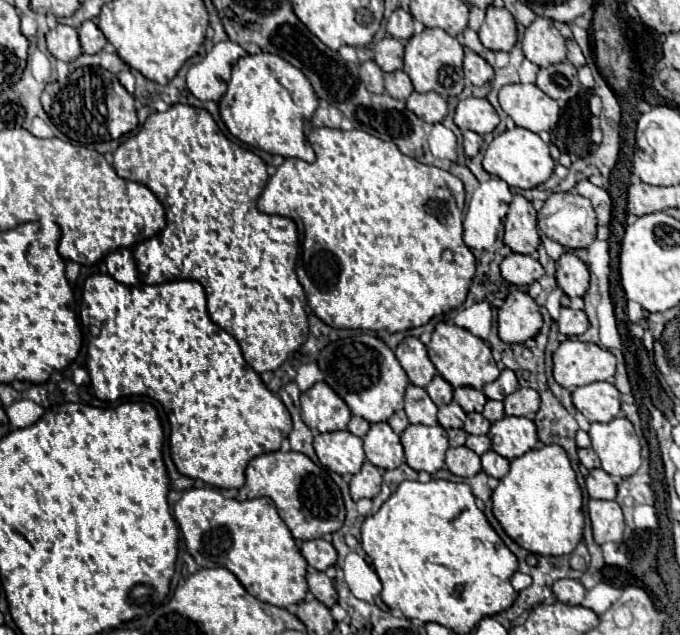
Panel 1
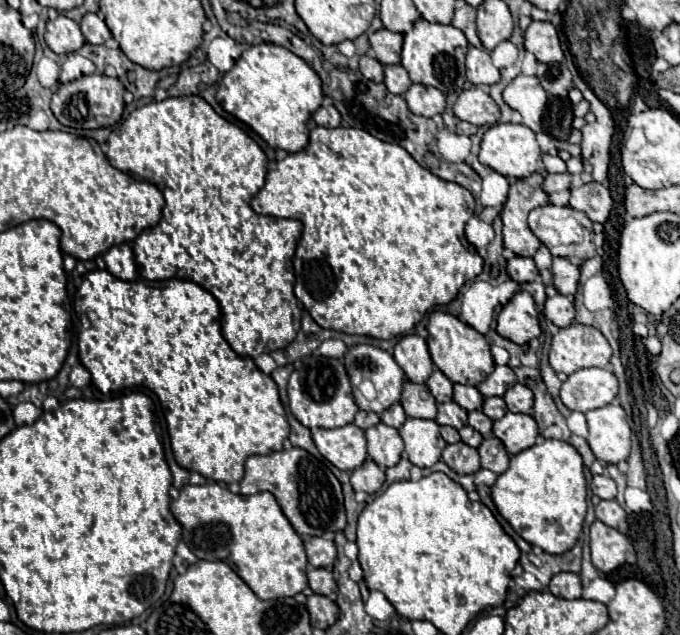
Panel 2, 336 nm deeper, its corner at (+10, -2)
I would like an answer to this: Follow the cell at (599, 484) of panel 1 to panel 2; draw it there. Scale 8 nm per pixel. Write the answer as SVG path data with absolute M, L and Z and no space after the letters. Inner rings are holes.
M602 500L596 506L596 518L610 528L618 528L620 522L626 520L626 512L620 508L616 500Z

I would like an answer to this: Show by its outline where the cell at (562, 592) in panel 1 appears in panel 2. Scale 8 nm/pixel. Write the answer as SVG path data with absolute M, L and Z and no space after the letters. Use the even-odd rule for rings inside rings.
M560 572L550 580L550 592L558 598L574 600L582 596L582 582L580 576L574 572Z

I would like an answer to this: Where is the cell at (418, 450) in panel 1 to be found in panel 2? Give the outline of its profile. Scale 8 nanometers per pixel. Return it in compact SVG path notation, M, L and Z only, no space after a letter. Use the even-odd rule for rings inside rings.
M408 418L398 432L406 444L408 460L420 468L430 468L436 464L446 448L446 440L440 436L440 426L436 420Z

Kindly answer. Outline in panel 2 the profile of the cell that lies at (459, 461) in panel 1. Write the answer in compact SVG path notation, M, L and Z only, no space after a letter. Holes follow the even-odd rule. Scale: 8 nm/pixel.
M448 444L442 452L442 460L456 472L456 474L474 474L480 470L480 456L478 450L464 444Z

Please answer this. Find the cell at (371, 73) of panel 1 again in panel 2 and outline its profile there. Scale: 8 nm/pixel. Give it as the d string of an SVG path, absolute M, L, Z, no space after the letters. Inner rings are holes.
M360 56L360 72L374 82L382 82L384 80L384 66L372 58L372 56Z

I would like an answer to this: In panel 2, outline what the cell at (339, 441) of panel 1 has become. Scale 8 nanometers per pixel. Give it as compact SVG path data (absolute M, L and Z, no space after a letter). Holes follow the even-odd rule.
M356 424L342 428L312 428L312 438L320 454L340 470L354 470L366 460L366 436Z

